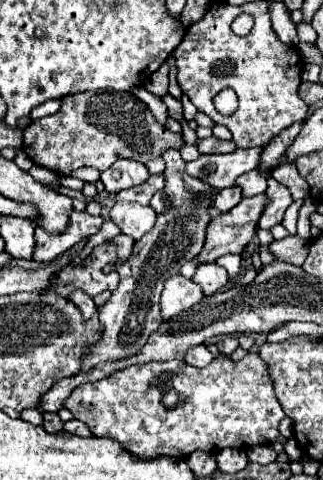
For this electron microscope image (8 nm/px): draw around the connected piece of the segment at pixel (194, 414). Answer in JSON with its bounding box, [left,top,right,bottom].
[65,353,285,459]

